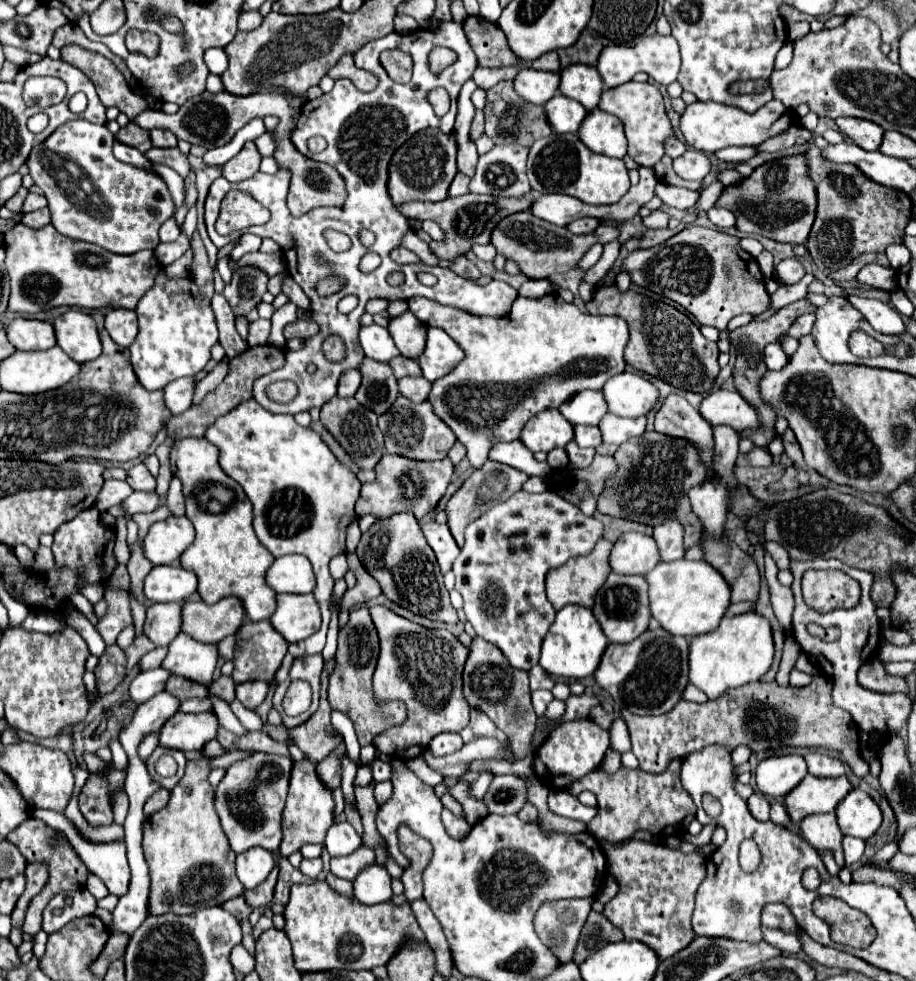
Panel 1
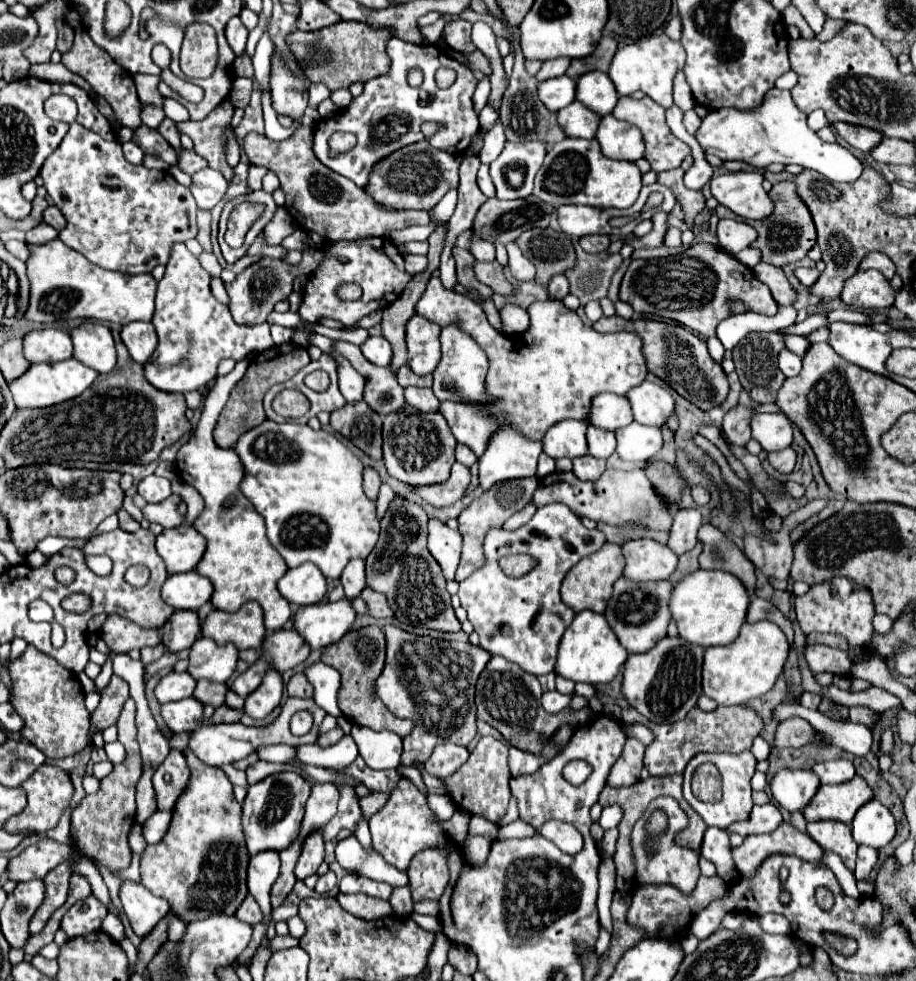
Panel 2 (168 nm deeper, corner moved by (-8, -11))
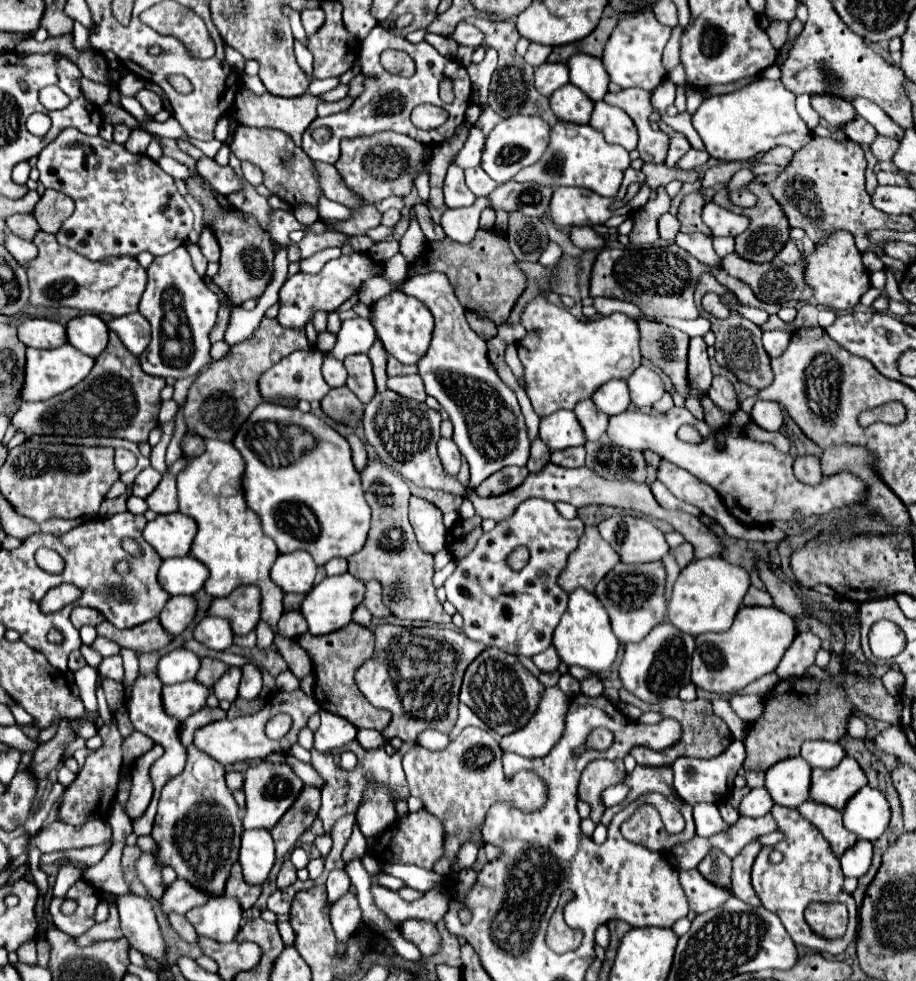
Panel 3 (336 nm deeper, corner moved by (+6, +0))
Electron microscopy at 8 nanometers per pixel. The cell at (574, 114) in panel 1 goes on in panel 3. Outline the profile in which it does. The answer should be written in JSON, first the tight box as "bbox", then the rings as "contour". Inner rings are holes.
{"bbox":[551,84,593,124],"contour":[[[565,84],[563,88],[553,92],[551,110],[563,122],[587,124],[591,118],[591,112],[593,112],[593,100],[589,100],[589,96],[585,96],[585,92],[577,90],[577,86]]]}

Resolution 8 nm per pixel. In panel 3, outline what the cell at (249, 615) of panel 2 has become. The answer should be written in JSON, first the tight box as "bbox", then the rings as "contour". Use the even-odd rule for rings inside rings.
{"bbox":[209,586,261,636],"contour":[[[239,586],[225,598],[215,598],[209,616],[229,618],[233,632],[243,636],[261,620],[261,590],[257,586]]]}

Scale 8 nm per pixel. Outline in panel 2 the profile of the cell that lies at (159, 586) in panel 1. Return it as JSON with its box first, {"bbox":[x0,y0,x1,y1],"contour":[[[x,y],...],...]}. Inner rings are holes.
{"bbox":[161,571,213,611],"contour":[[[197,571],[169,575],[163,583],[161,595],[167,605],[173,609],[191,609],[197,611],[203,603],[211,599],[213,585],[207,577],[201,577]]]}

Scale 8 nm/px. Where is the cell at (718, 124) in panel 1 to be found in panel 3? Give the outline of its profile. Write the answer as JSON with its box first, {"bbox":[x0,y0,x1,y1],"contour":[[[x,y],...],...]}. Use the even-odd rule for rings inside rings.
{"bbox":[693,78,811,162],"contour":[[[755,78],[741,90],[703,100],[693,114],[693,126],[705,142],[705,150],[721,162],[753,160],[775,146],[799,150],[811,140],[811,130],[795,110],[795,94],[785,90],[781,80],[767,78]]]}

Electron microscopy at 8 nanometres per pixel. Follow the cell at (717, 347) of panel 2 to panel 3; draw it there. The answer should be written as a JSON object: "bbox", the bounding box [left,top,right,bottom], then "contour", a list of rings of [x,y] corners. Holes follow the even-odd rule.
{"bbox":[685,338,711,418],"contour":[[[691,338],[689,342],[689,358],[687,358],[687,396],[685,408],[695,414],[695,418],[703,418],[701,398],[707,394],[711,384],[711,368],[707,356],[707,344],[703,338]]]}

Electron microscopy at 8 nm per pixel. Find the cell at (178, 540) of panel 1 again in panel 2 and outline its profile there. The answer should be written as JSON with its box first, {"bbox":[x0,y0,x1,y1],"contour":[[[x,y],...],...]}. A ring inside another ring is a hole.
{"bbox":[157,523,205,575],"contour":[[[183,523],[179,527],[165,529],[157,537],[157,553],[169,575],[193,571],[205,553],[205,539],[195,527]]]}

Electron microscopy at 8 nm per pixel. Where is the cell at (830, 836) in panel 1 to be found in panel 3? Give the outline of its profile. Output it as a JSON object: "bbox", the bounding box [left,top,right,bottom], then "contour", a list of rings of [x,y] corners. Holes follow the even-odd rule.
{"bbox":[797,800,857,856],"contour":[[[807,800],[797,810],[801,816],[811,820],[813,826],[819,828],[819,832],[827,838],[837,856],[841,856],[847,848],[851,848],[857,842],[857,836],[843,826],[843,816],[839,810],[829,808],[825,804],[817,804],[813,800]]]}

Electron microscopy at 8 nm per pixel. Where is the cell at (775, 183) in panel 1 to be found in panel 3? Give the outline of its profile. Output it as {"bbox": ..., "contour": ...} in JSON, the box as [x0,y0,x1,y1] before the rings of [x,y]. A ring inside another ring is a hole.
{"bbox":[713,182,789,264],"contour":[[[753,182],[747,186],[749,192],[753,192],[757,196],[757,204],[751,206],[751,208],[735,208],[735,204],[729,200],[729,190],[727,188],[719,188],[713,196],[713,202],[717,202],[719,206],[727,208],[727,210],[733,210],[733,212],[739,212],[739,214],[745,214],[751,224],[749,224],[749,230],[745,230],[743,234],[739,234],[739,238],[735,238],[735,254],[741,256],[743,260],[749,260],[749,262],[755,262],[755,264],[763,264],[763,262],[771,262],[773,256],[785,246],[785,242],[789,240],[789,222],[781,210],[781,206],[777,204],[777,200],[769,194],[767,186],[761,184],[761,182]]]}

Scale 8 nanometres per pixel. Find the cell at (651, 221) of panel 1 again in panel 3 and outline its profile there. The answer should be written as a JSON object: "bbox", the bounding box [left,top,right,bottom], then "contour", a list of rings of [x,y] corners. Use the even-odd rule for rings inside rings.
{"bbox":[659,214,681,242],"contour":[[[663,214],[663,216],[659,218],[659,236],[661,236],[663,240],[673,242],[675,236],[679,234],[679,228],[681,228],[681,224],[679,224],[679,220],[677,220],[675,216]]]}

